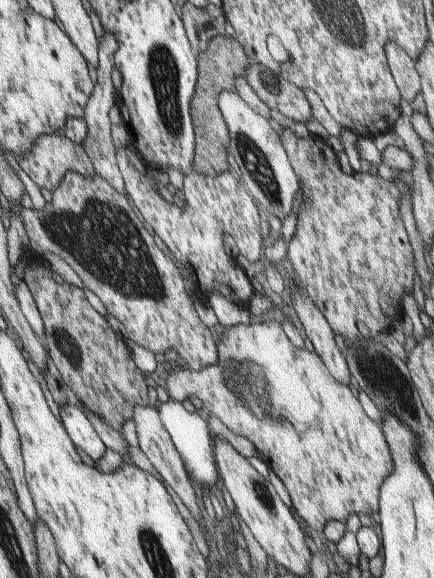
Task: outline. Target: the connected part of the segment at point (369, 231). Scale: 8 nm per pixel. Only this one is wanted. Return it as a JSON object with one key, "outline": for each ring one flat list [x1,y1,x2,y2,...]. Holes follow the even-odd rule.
{"outline":[[282,128,279,135,280,143,286,152,288,161,296,174,298,183,301,184,302,201,307,204,301,205,297,213,296,231,292,235,287,250,286,258,288,268,293,270,305,289,310,300,317,306,324,319,331,326,333,333,340,333,346,339,374,340,380,337,382,329,388,329,392,319,400,317,400,313,382,311,386,309,400,309,400,299,406,293,412,291,412,253,410,253,410,239,406,239,406,227,403,225,402,213,399,209,399,200,402,194,399,188,391,181,384,181,383,178,372,177,368,174,353,173,349,176,340,168,340,157,336,152,328,153,332,157,330,163,330,176,321,178,322,161,326,149,322,149,320,138,299,137,288,128],[368,291,370,297,374,297,378,309,368,309],[374,315,376,327,368,327,368,317]]}

